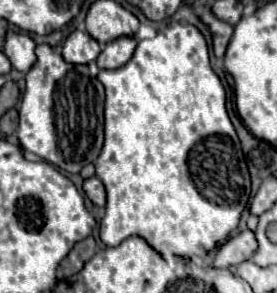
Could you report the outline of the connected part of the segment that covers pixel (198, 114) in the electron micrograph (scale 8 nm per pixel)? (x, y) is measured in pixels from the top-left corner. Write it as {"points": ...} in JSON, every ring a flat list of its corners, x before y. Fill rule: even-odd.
{"points":[[171,21,165,29,161,29,153,39,143,39,137,43,137,49,133,53,133,57,129,59,129,63,125,63,119,69,113,71,99,71,97,79,103,83,105,87,105,143,103,149,95,161,97,167,97,177,103,181,105,189,107,189,107,203,105,203,105,215,99,223,99,237,107,247,115,247,119,245,123,239,131,237,131,235,139,235,143,237,163,259,169,257,205,257,209,251,213,251,221,241,225,241,229,237,231,231,237,229,239,219,243,209,249,203,249,193,251,193,251,179,249,179,249,171,247,171,247,163,245,163,245,155,241,151,237,133,233,129,233,123,227,115,225,109,225,89,219,81,219,77,213,73,211,65,209,65,209,49,207,49,207,41,205,37,199,33,197,27,189,25,189,23,177,23]]}

